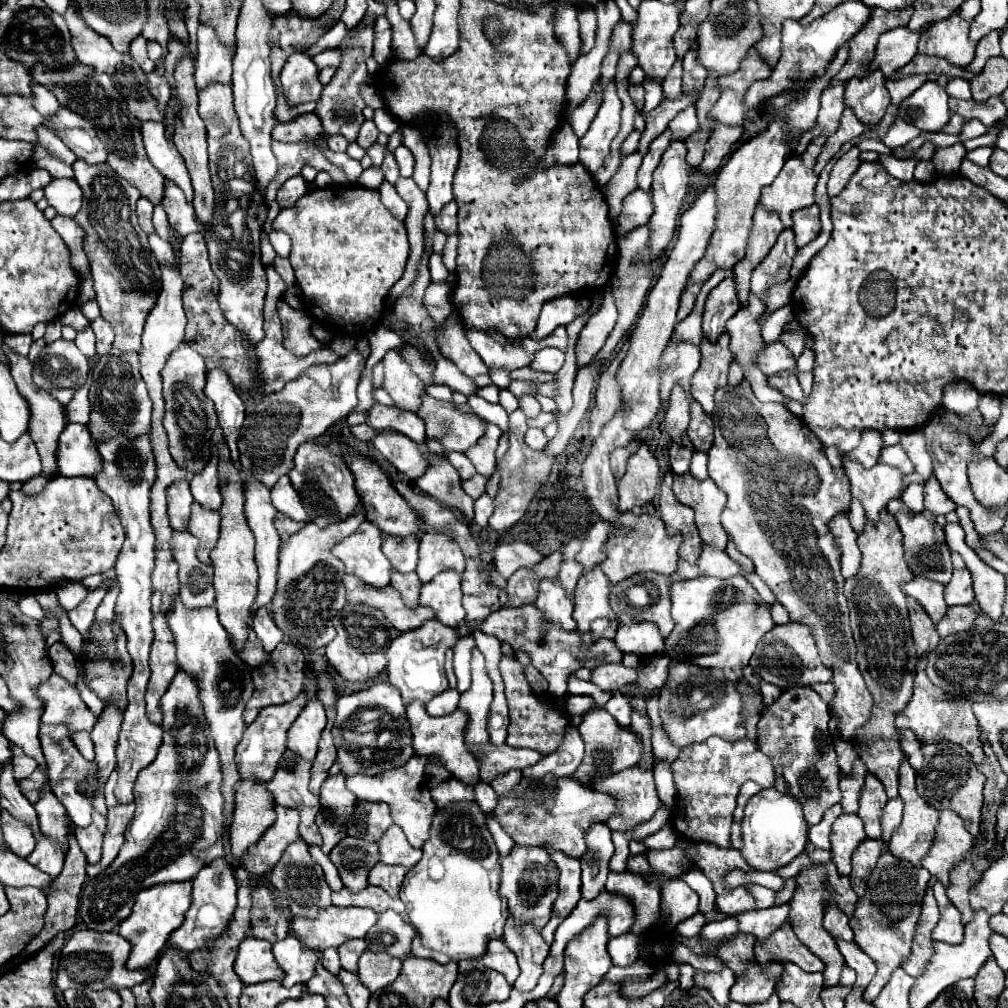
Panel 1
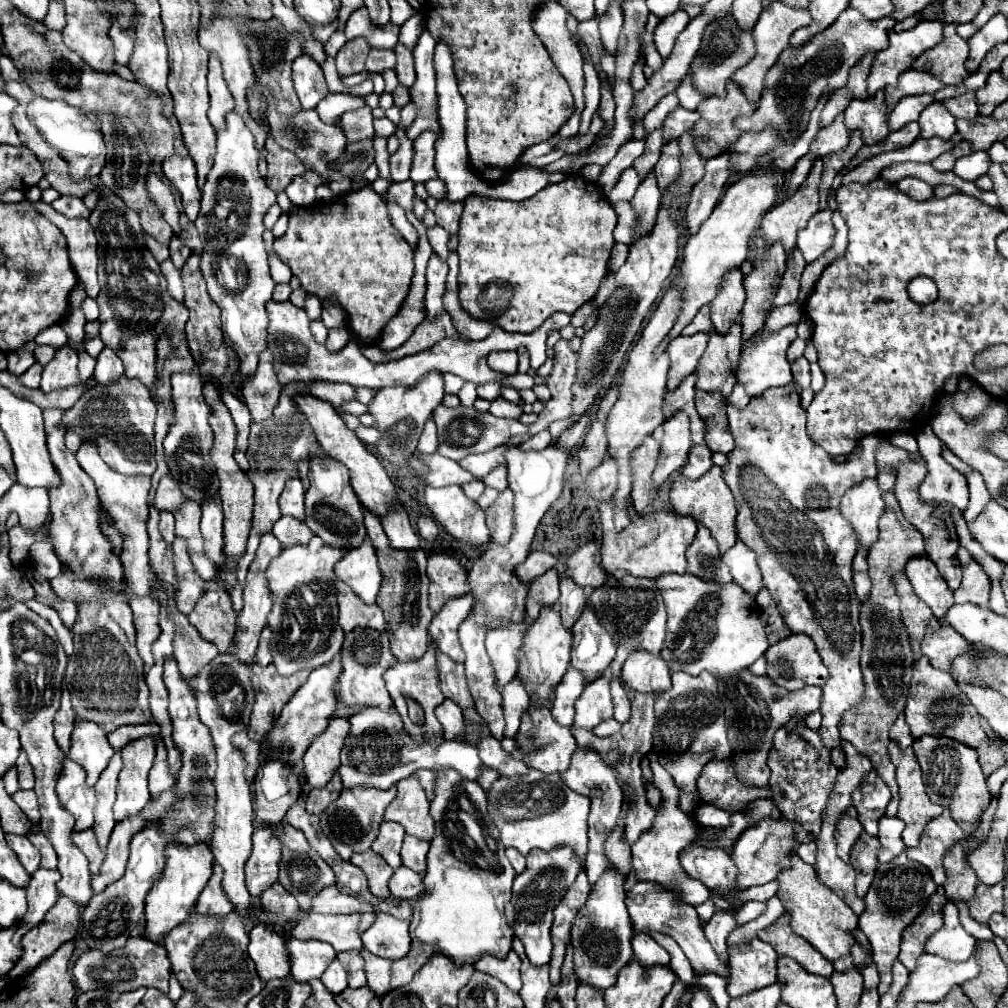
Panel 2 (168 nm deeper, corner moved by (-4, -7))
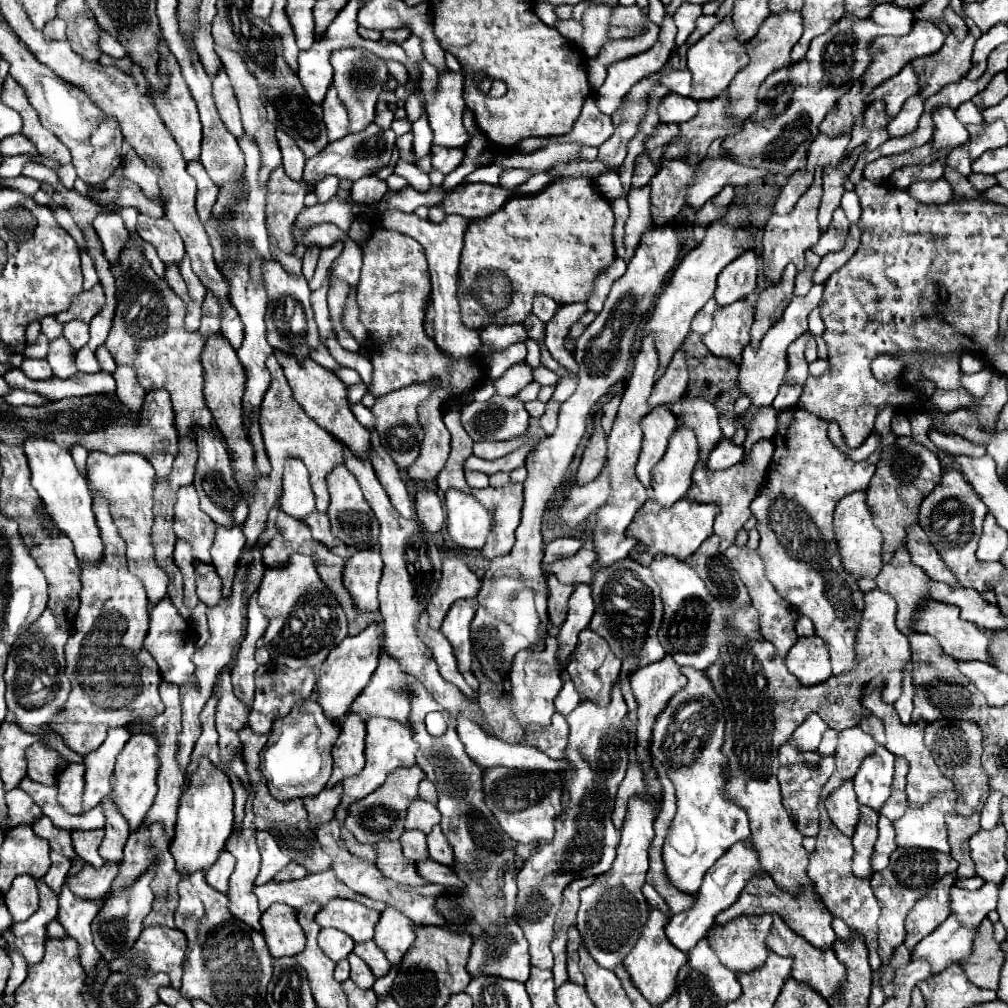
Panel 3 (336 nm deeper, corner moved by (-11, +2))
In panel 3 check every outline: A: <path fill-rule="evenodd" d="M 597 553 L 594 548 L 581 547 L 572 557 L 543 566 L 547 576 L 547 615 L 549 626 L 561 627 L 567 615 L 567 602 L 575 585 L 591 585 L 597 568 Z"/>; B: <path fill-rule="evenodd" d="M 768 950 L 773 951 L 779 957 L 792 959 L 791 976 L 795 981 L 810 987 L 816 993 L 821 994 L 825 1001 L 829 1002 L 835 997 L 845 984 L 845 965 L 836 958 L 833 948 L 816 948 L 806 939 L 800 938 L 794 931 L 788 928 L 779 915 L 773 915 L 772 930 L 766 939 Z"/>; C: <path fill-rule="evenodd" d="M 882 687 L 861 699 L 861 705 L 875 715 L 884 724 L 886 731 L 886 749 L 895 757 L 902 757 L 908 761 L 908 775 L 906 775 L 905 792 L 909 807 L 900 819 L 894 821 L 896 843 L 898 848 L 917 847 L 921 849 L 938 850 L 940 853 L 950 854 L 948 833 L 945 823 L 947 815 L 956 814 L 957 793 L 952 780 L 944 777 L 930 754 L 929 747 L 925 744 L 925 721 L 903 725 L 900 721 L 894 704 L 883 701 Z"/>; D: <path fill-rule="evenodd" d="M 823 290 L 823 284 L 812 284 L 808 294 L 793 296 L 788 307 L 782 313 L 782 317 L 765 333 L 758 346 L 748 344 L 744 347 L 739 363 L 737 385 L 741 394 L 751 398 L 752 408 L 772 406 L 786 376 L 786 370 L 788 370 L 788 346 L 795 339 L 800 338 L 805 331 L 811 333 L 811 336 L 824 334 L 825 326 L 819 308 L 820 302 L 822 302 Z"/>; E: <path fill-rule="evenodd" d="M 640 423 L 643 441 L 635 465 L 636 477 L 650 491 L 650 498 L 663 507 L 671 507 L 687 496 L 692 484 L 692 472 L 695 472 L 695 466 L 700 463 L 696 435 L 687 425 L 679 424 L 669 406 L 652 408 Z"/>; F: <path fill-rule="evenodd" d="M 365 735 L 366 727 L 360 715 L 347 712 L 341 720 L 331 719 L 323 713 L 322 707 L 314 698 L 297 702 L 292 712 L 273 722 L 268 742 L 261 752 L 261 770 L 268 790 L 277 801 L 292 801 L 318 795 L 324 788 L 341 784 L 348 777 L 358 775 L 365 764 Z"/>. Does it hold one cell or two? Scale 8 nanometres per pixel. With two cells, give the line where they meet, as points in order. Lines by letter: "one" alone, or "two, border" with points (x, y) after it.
A: two, border (547, 576), (550, 574), (555, 575), (562, 582), (574, 586)
B: one
C: two, border (953, 790), (940, 793), (925, 804), (909, 806)
D: two, border (818, 307), (816, 306), (808, 315), (808, 330)
E: two, border (679, 424), (668, 437), (664, 454), (650, 471), (650, 490)
F: two, border (341, 720), (338, 735), (330, 751), (332, 769), (325, 784), (326, 787)

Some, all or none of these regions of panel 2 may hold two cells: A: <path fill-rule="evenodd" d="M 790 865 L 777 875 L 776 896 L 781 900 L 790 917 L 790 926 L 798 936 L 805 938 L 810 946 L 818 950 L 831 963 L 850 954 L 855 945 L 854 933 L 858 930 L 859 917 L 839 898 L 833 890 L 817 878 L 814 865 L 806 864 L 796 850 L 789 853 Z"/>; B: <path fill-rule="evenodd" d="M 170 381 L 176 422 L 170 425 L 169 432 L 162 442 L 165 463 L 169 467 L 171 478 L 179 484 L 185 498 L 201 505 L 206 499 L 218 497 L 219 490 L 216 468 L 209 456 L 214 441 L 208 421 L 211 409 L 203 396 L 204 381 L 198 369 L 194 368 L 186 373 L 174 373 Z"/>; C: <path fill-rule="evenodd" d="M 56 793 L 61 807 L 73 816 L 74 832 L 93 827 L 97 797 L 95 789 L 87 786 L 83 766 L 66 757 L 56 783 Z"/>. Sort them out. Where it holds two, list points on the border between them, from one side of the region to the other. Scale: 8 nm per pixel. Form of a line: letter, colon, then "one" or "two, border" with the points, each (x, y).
A: one
B: one
C: one

